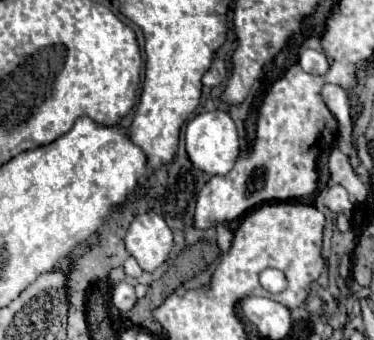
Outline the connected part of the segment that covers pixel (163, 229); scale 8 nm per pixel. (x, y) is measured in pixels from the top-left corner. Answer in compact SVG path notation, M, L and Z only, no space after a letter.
M143 212L133 218L125 244L145 272L155 272L165 264L173 248L173 232L161 216L155 212Z

